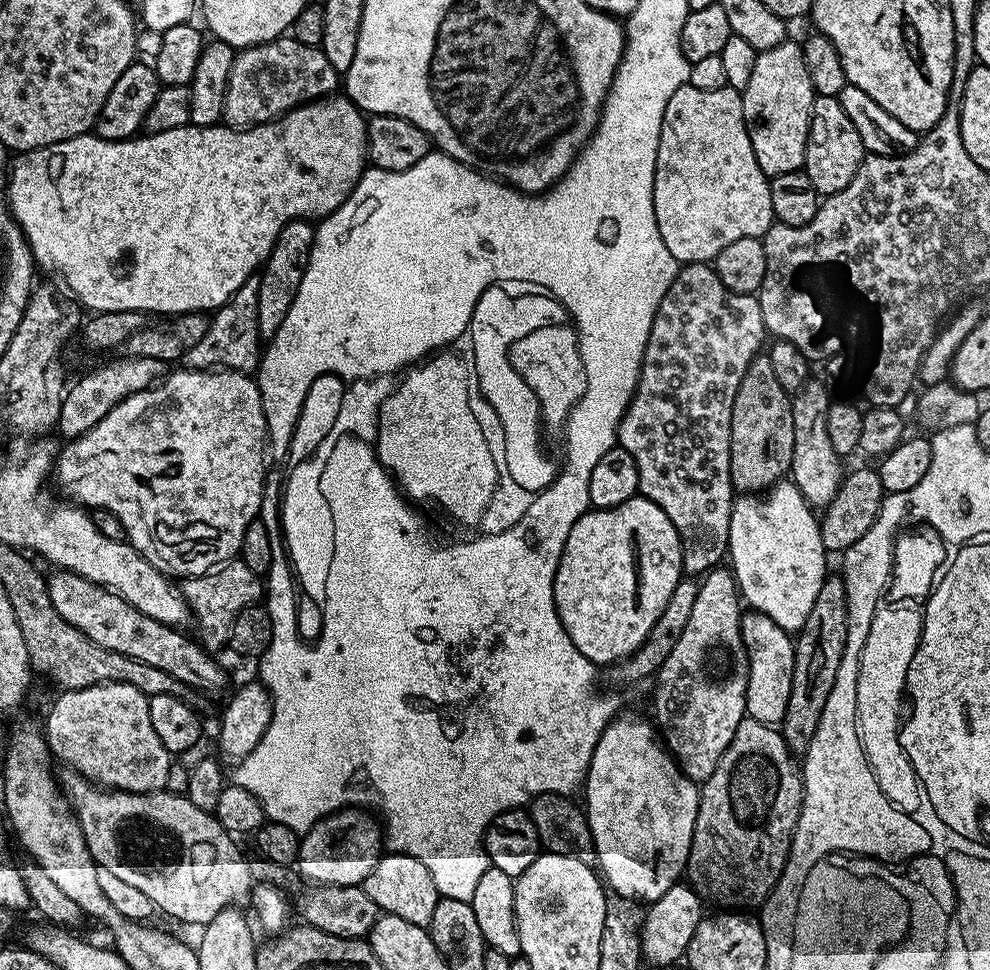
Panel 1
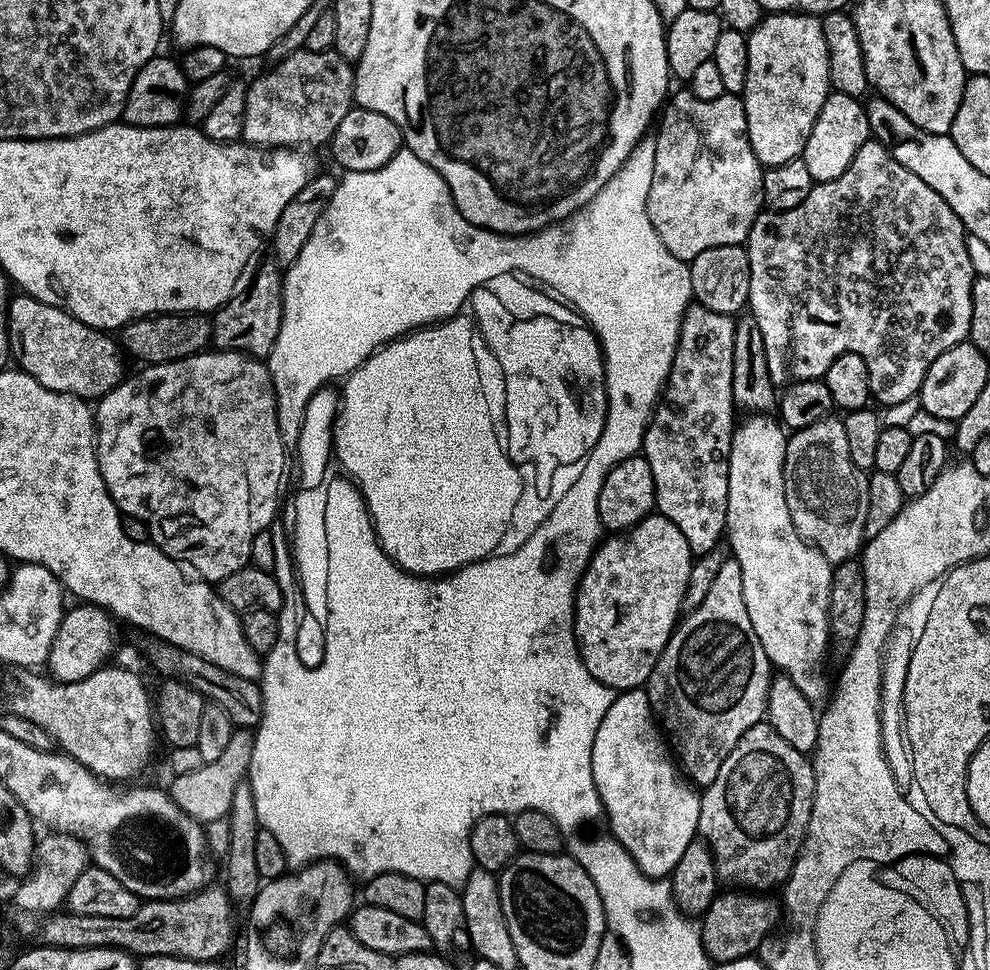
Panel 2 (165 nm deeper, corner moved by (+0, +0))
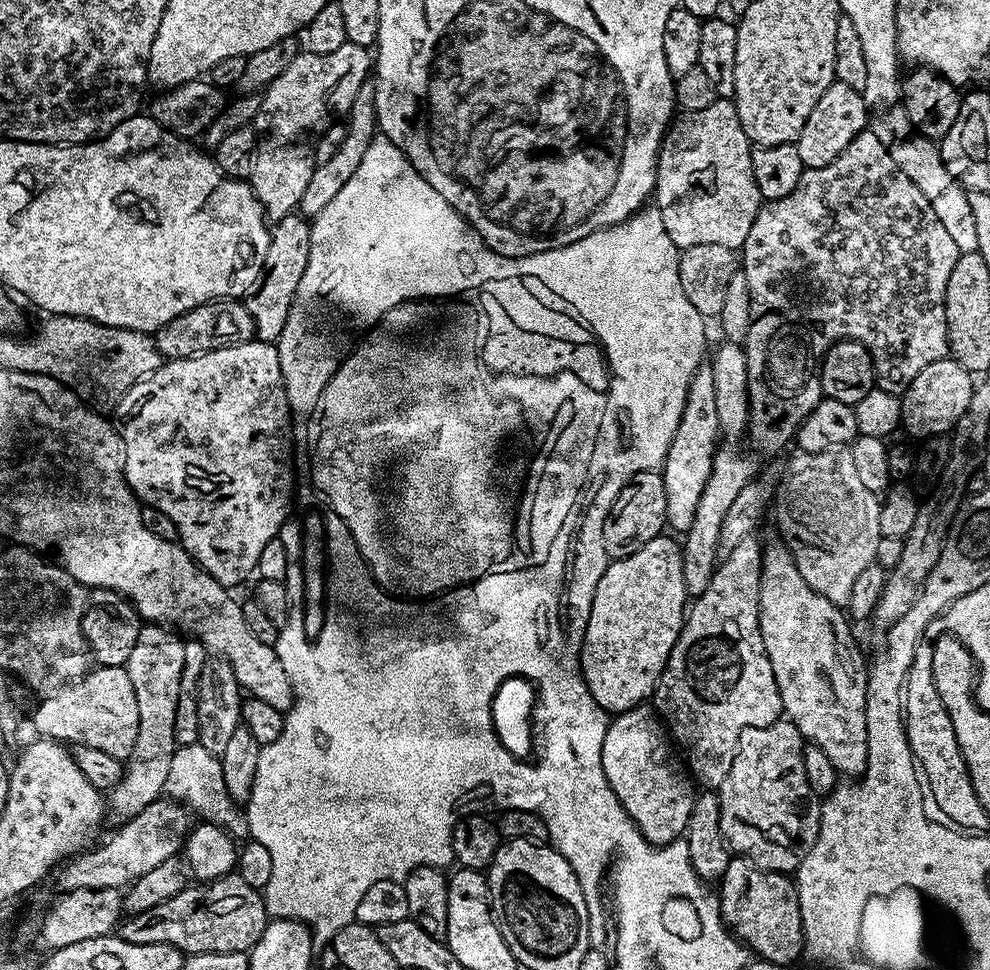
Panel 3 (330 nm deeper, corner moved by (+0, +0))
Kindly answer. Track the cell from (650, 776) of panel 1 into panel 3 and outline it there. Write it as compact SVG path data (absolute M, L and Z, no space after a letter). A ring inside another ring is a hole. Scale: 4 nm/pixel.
M647 703L638 704L630 710L615 713L611 717L606 738L602 742L602 770L606 774L606 782L610 790L614 790L620 806L624 808L626 814L630 814L631 820L638 826L641 834L657 846L673 844L687 833L690 810L697 798L697 793L692 792L694 784L685 765L681 763L678 756L676 761L675 755L677 756L677 753L674 751L673 741L655 707Z

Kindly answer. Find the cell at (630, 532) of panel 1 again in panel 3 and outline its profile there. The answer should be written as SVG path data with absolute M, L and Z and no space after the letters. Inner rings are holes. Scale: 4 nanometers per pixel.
M668 534L658 535L646 542L642 550L634 550L634 554L621 560L612 560L602 578L596 580L594 602L588 610L588 625L580 647L580 672L590 694L594 694L594 702L609 714L630 710L655 693L656 683L660 681L684 625L686 605L690 600L686 578L682 576L684 553L681 545L671 538Z

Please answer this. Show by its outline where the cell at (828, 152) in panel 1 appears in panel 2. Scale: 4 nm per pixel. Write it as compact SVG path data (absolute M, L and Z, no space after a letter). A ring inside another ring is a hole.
M829 91L826 102L814 122L814 130L810 130L810 138L806 142L802 157L806 162L806 167L810 169L810 178L815 183L830 182L843 174L846 166L850 166L850 162L854 162L858 150L870 138L868 131L868 110L863 103L860 103L861 101L857 97L851 96L850 94Z

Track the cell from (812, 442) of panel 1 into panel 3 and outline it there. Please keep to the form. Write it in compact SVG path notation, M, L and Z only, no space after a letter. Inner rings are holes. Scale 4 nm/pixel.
M833 448L818 454L799 451L795 455L788 464L783 480L781 478L779 481L774 497L778 530L807 584L816 593L822 594L840 607L845 607L855 578L858 578L868 565L877 561L878 546L883 540L880 500L860 481L850 448Z

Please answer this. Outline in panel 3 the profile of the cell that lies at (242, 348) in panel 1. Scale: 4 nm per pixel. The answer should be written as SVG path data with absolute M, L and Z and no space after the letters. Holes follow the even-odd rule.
M291 212L275 221L270 228L270 246L266 250L266 262L247 296L242 302L254 322L254 336L257 340L275 342L279 340L298 290L302 274L306 274L306 262L310 258L310 234L312 226L309 217Z

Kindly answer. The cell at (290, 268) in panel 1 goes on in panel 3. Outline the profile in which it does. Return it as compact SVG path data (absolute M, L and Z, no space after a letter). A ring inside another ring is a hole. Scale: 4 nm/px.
M369 82L362 86L362 90L358 90L358 98L354 98L354 102L350 106L346 117L344 137L338 150L334 150L330 162L317 164L310 183L306 185L306 194L302 194L300 199L298 209L300 215L315 218L322 210L326 210L326 205L333 200L334 194L340 193L342 186L346 186L346 182L350 182L350 178L354 178L354 170L358 170L362 158L366 158L366 150L371 146L373 140L377 139L377 136L376 86L375 83Z

